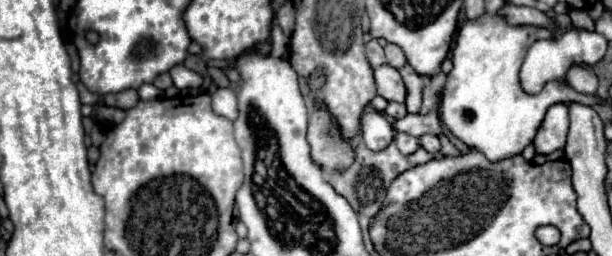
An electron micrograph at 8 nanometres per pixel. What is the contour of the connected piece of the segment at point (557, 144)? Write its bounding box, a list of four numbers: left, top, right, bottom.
[534,104,568,154]

